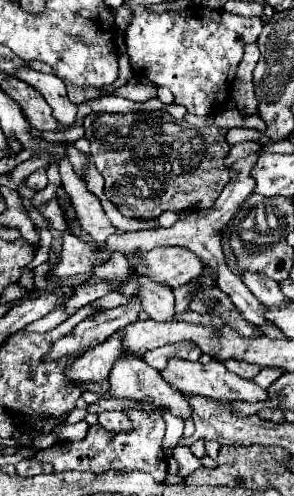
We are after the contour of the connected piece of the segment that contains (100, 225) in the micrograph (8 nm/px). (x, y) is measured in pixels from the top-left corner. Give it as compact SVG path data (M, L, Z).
M63 157L59 169L61 169L61 179L63 179L63 189L69 195L83 229L99 245L99 241L105 241L115 231L115 227L107 219L101 201L87 189L83 179L73 171L67 157Z

